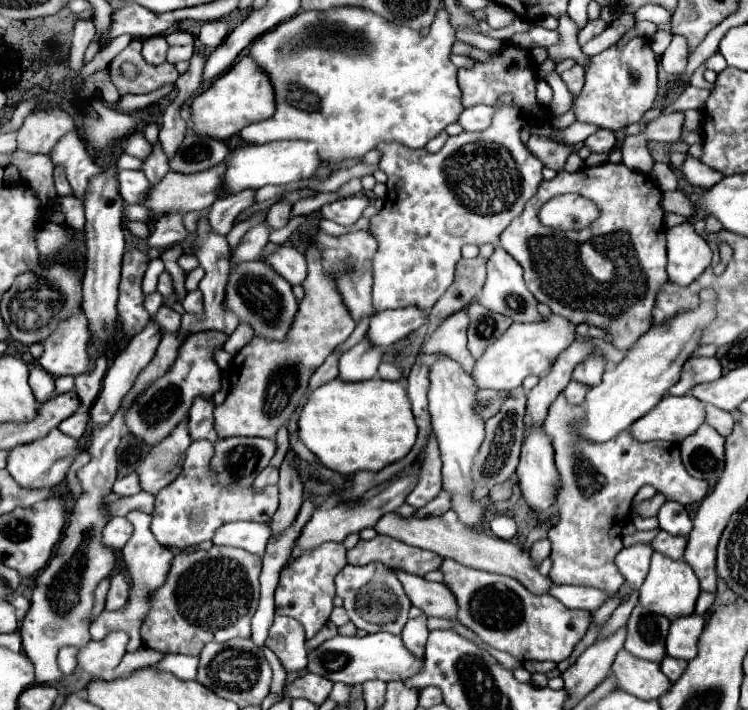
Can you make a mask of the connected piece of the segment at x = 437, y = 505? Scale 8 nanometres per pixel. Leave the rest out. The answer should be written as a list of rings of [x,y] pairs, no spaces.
[[[442,490],[442,492],[440,492],[434,500],[430,500],[424,508],[416,510],[414,516],[420,516],[420,518],[424,518],[424,516],[440,516],[440,514],[444,514],[444,512],[450,510],[450,508],[452,508],[452,494],[446,492],[446,490]]]

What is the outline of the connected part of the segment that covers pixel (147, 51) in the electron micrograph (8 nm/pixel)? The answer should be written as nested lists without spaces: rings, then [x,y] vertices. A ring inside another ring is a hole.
[[[154,36],[150,40],[142,40],[142,56],[148,64],[162,64],[166,62],[166,52],[168,52],[168,44],[164,40],[164,36]]]

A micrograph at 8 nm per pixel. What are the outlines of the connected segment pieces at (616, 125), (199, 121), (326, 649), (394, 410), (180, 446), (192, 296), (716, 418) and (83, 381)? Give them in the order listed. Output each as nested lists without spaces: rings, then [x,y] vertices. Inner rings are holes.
[[[632,36],[624,46],[612,44],[598,56],[588,58],[586,82],[574,102],[574,114],[580,122],[592,122],[608,130],[620,130],[634,122],[640,122],[644,112],[654,106],[658,96],[656,86],[656,56],[650,50],[650,40]]]
[[[250,56],[240,58],[226,74],[222,74],[214,84],[194,98],[190,112],[190,130],[198,136],[210,136],[216,140],[228,140],[236,136],[244,126],[268,118],[274,114],[274,90],[266,74],[258,70]]]
[[[376,632],[376,634],[366,634],[364,638],[360,636],[336,636],[328,642],[324,642],[320,648],[316,650],[310,650],[308,652],[308,670],[318,674],[318,676],[324,676],[332,682],[344,682],[344,684],[364,684],[366,680],[384,680],[384,682],[392,682],[392,680],[408,680],[410,676],[416,676],[420,674],[424,668],[424,660],[416,658],[402,642],[400,636],[396,634],[390,634],[390,632]]]
[[[328,380],[310,392],[298,420],[298,438],[304,446],[328,468],[350,476],[360,470],[378,472],[384,466],[398,462],[398,458],[404,458],[410,452],[416,436],[418,426],[410,410],[406,388],[400,382],[390,380]]]
[[[188,418],[182,420],[160,444],[152,446],[150,454],[140,462],[138,480],[140,488],[150,494],[158,494],[168,482],[172,482],[182,470],[182,460],[192,438],[188,434]]]
[[[200,290],[186,292],[186,296],[182,300],[182,306],[184,306],[186,312],[194,312],[194,314],[202,312],[202,294],[200,294]]]
[[[704,406],[704,410],[706,410],[706,424],[716,428],[722,436],[728,436],[732,432],[732,414],[716,410],[714,406]]]
[[[102,356],[98,362],[96,362],[96,368],[92,372],[86,372],[86,374],[78,374],[74,376],[74,382],[76,382],[76,394],[80,396],[80,402],[84,406],[92,406],[92,402],[96,400],[100,388],[102,388],[102,380],[104,380],[104,374],[108,370],[108,360]]]

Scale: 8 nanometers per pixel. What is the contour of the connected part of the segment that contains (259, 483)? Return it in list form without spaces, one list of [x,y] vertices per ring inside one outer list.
[[[268,466],[268,468],[264,468],[264,470],[258,474],[258,478],[254,480],[254,490],[262,490],[262,488],[266,488],[266,486],[270,486],[270,484],[276,484],[276,482],[278,482],[278,468]]]

